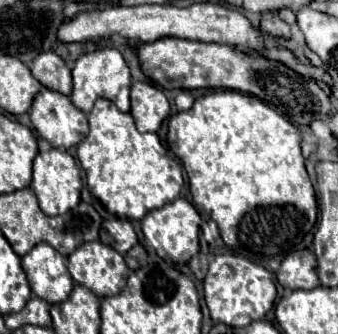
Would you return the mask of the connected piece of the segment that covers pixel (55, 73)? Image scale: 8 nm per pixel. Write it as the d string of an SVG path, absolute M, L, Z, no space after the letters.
M55 51L39 53L33 61L31 73L41 85L53 91L59 91L63 95L71 93L71 87L73 87L71 69L65 65L65 61Z

